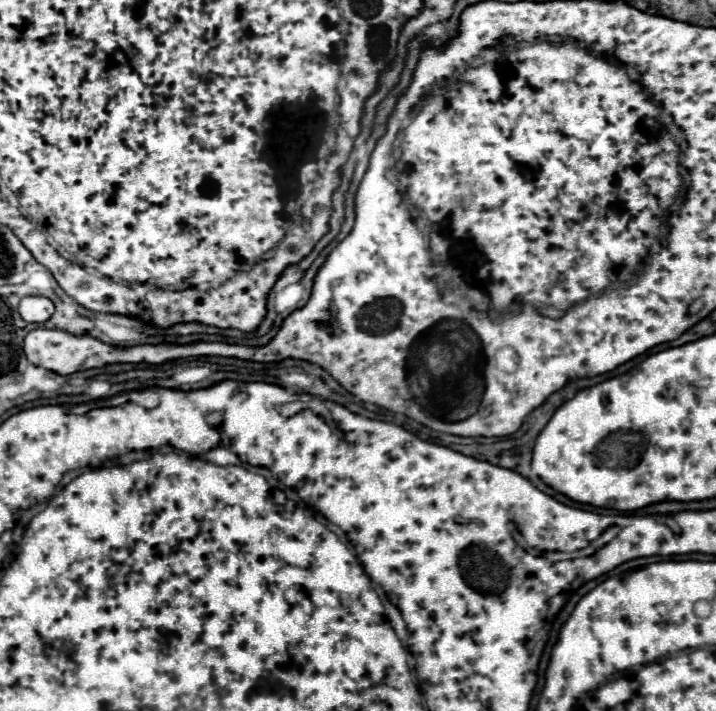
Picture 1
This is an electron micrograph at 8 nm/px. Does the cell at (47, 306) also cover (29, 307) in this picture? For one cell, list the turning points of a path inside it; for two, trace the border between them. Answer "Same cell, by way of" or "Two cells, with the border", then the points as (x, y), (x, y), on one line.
Same cell, by way of (39, 306)

